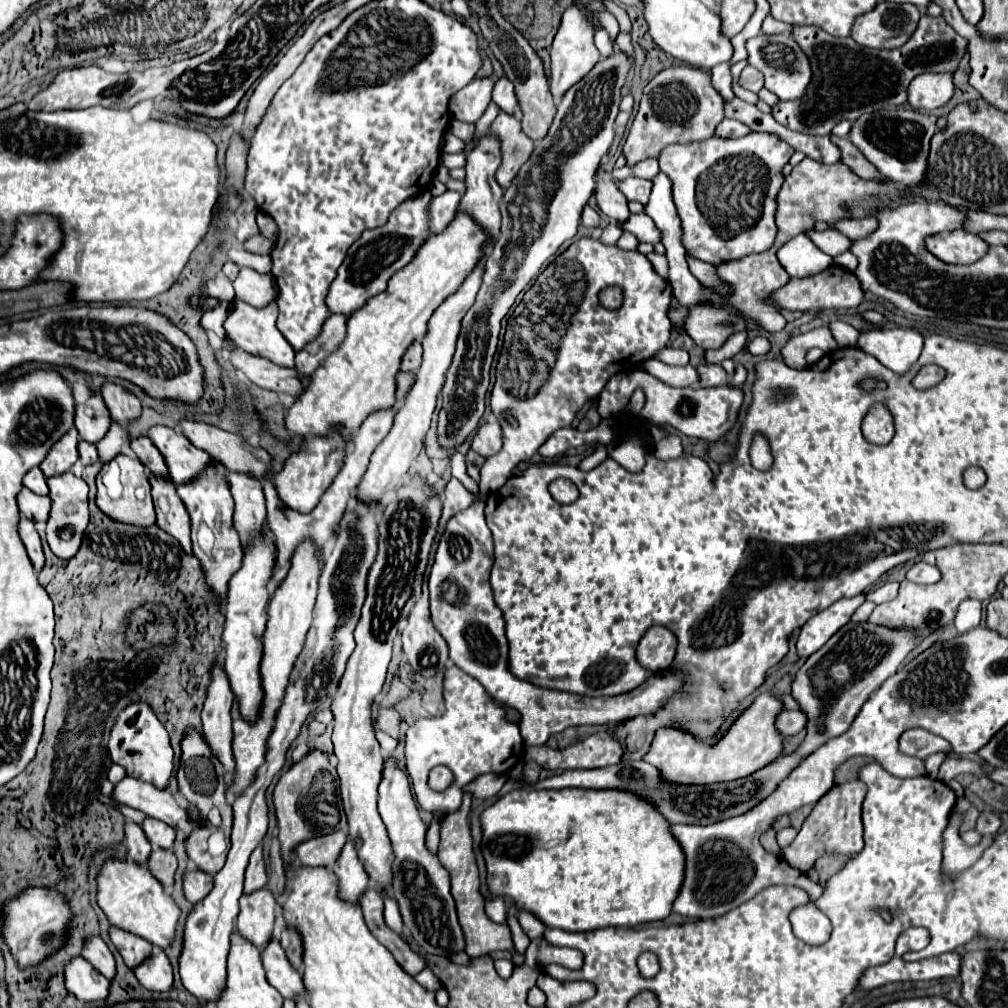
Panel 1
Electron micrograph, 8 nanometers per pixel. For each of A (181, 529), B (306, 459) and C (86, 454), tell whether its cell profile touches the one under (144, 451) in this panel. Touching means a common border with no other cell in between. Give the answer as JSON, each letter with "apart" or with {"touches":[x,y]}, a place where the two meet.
{"A":{"touches":[158,476]},"B":"apart","C":"apart"}

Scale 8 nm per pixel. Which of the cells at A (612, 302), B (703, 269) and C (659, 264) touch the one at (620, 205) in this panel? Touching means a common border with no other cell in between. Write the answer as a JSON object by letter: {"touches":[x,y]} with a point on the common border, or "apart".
{"A":"apart","B":"apart","C":"apart"}

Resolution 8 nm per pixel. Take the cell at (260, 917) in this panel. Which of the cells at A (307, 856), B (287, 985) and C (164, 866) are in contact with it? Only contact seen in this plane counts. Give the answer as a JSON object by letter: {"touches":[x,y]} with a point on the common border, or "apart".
{"A":"apart","B":{"touches":[268,942]},"C":"apart"}

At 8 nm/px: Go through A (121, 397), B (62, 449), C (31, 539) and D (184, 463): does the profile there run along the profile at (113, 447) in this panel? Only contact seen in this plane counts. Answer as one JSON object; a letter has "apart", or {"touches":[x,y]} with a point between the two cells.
{"A":{"touches":[117,423]},"B":"apart","C":"apart","D":"apart"}

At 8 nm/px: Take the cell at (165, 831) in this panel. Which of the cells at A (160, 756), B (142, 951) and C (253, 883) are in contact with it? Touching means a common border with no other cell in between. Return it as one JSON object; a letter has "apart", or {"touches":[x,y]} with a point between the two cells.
{"A":"apart","B":"apart","C":"apart"}

